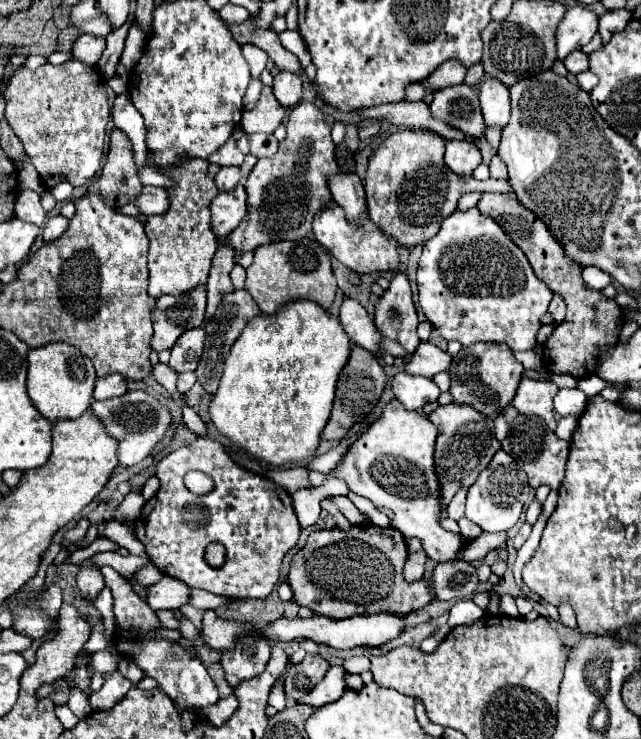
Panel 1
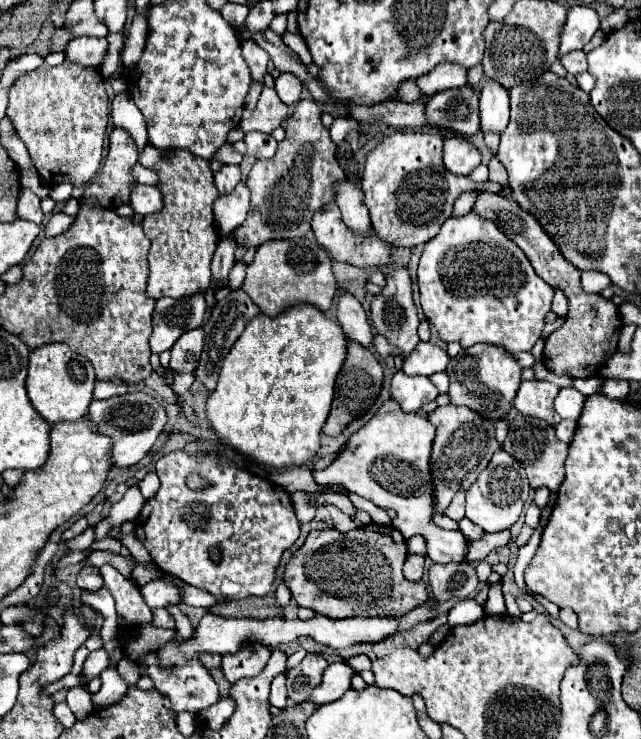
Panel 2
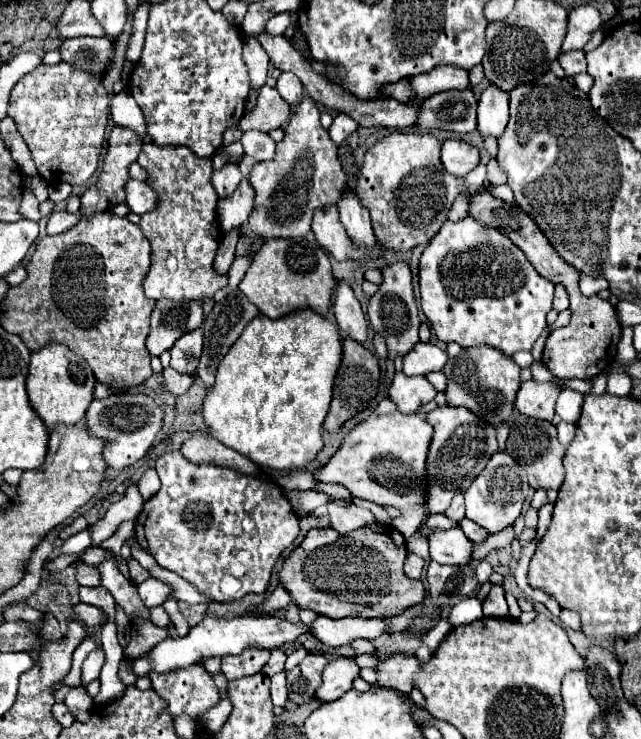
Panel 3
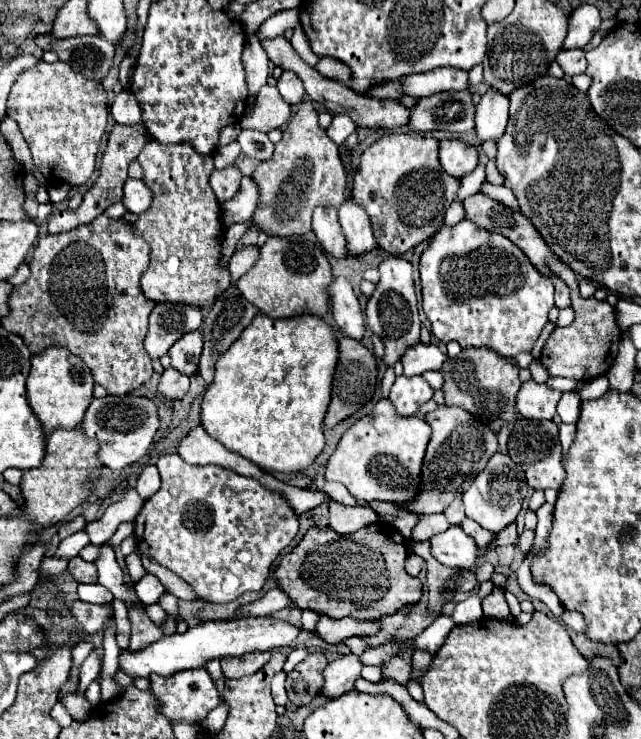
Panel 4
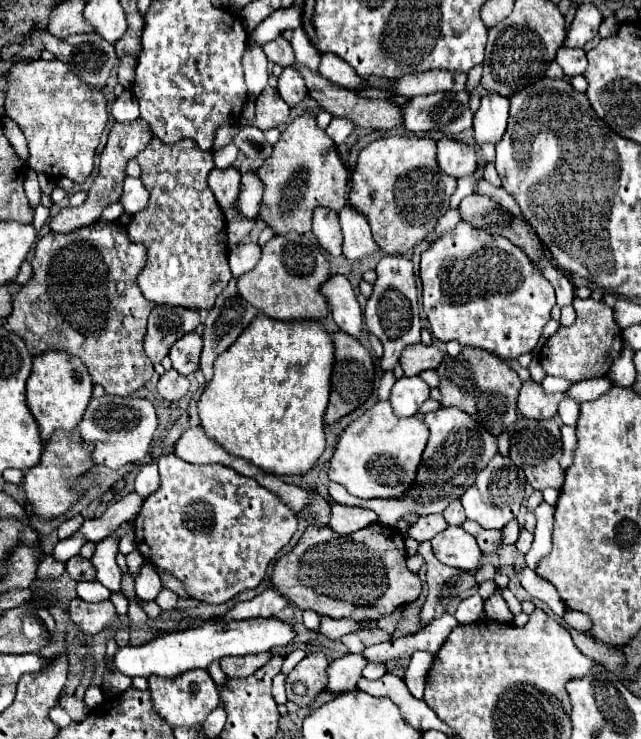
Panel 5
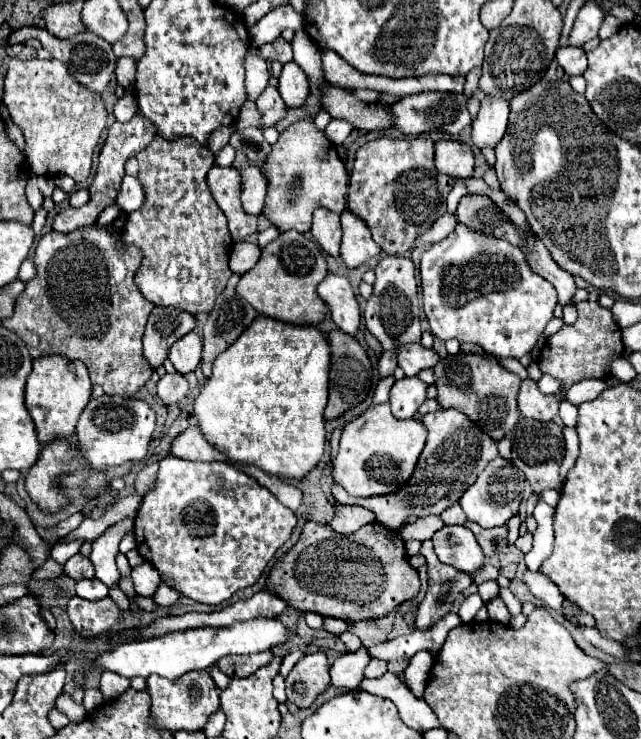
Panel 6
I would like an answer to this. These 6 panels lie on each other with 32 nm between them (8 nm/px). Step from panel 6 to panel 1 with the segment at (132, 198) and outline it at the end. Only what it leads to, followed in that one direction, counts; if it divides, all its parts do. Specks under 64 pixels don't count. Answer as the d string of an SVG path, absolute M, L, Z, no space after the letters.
M144 186L142 192L134 198L132 202L140 214L150 216L150 214L160 214L166 210L168 200L166 200L166 190L164 188L156 188L156 186Z

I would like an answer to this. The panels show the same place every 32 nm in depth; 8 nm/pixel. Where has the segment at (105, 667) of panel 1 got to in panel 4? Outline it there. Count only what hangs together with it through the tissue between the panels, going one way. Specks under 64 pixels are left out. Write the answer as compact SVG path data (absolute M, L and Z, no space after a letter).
M92 652L92 654L82 662L78 692L84 692L84 690L88 688L88 684L98 676L98 670L100 670L100 660L98 660L98 656Z

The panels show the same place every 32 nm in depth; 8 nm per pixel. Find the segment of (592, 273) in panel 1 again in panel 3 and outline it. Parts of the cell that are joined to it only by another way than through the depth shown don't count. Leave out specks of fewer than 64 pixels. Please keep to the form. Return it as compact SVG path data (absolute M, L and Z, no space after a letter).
M580 276L580 290L584 296L592 296L604 288L608 288L606 280L600 280L598 276Z

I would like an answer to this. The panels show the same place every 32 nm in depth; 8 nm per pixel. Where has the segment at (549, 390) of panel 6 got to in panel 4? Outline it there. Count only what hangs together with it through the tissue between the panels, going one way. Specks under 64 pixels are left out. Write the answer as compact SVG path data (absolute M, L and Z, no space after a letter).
M548 378L546 382L546 388L550 388L550 390L560 390L560 392L568 392L568 390L572 390L572 388L576 388L576 380L568 380L568 378Z

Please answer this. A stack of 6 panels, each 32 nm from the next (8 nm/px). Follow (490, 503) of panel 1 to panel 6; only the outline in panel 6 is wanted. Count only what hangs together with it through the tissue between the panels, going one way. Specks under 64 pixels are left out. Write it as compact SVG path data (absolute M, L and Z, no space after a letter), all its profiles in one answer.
M498 456L464 492L464 496L460 498L460 506L470 522L480 524L482 528L494 528L498 524L506 524L518 512L522 492L524 492L524 474L516 468L516 464L512 464L512 460L504 460Z

